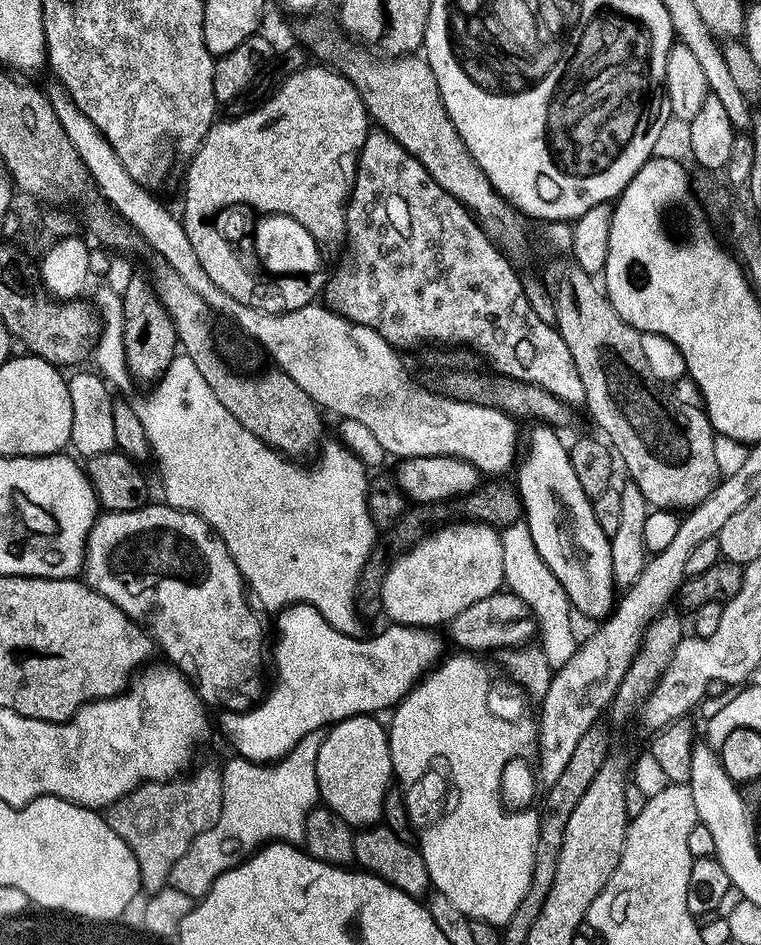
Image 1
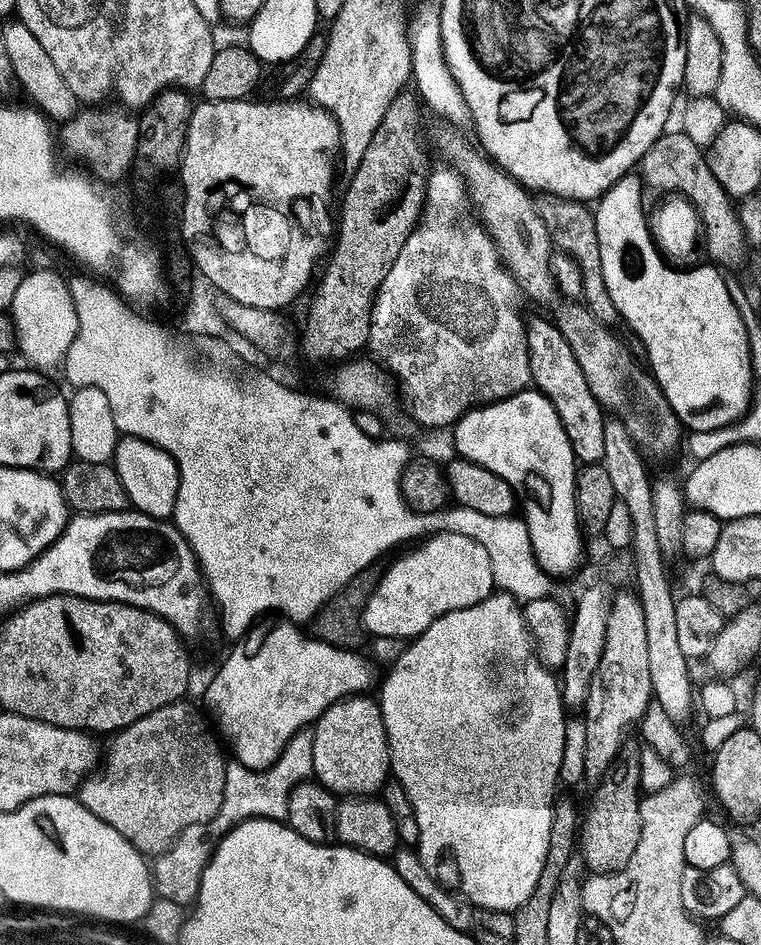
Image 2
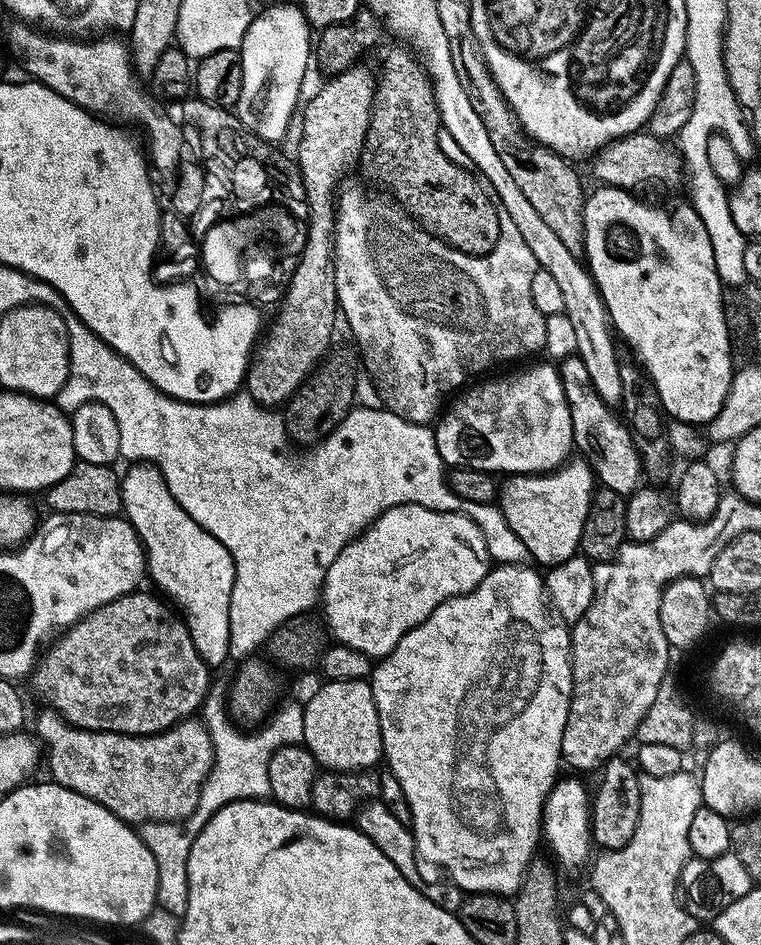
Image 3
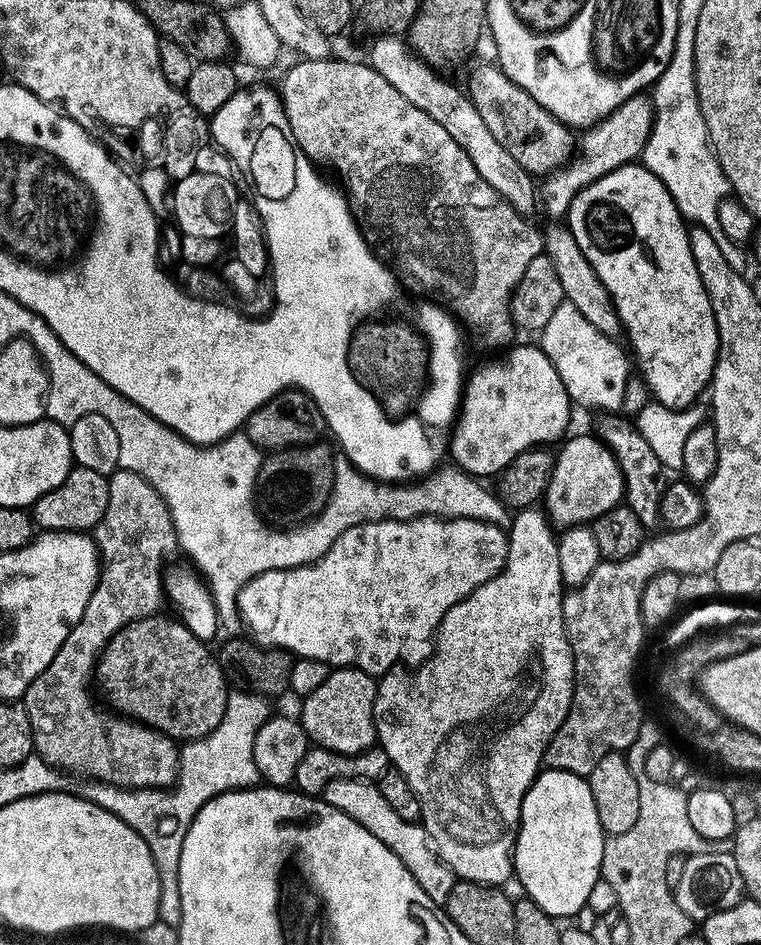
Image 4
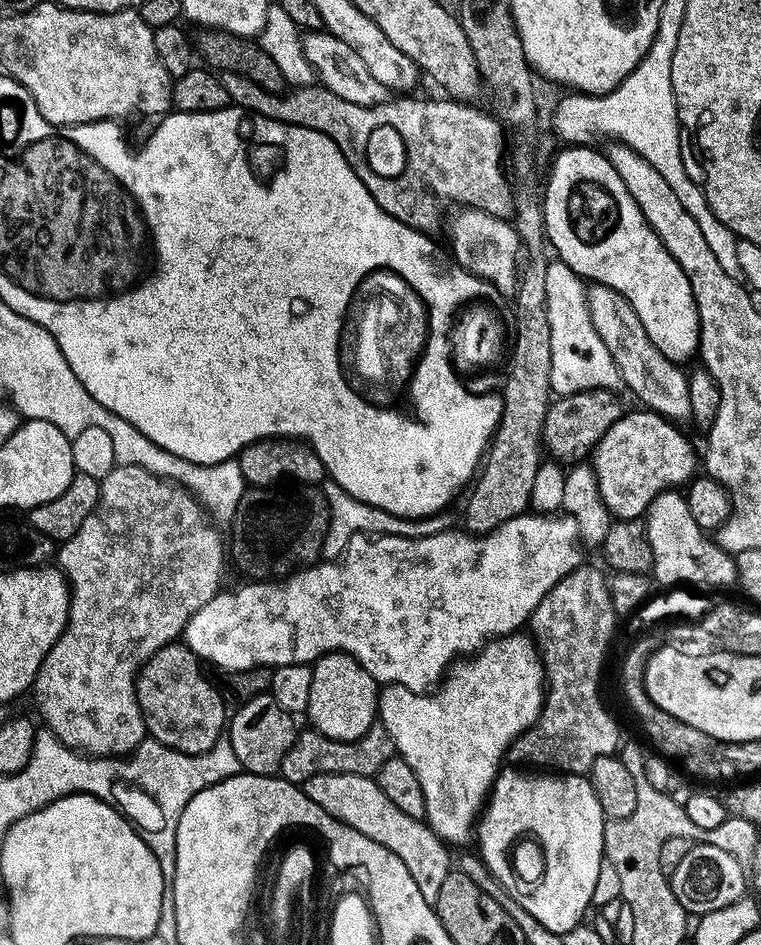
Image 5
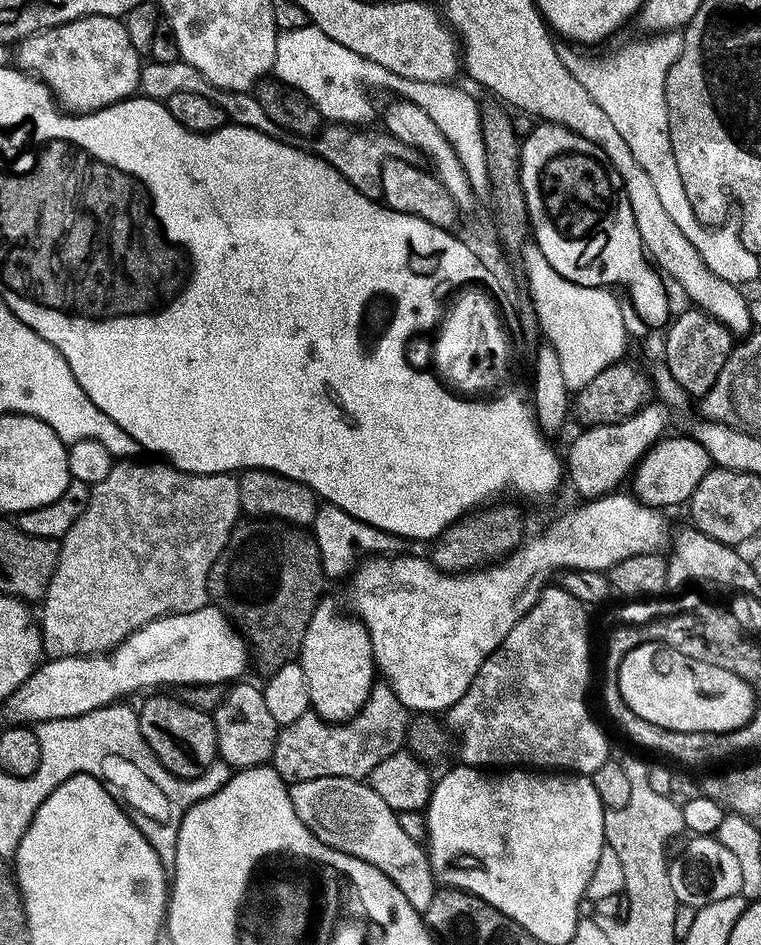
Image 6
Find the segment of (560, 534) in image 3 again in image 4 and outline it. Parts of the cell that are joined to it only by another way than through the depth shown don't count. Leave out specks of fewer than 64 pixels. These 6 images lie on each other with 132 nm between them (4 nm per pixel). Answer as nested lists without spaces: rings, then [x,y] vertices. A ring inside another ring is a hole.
[[[595,435],[571,436],[559,445],[560,452],[555,453],[556,465],[542,497],[542,508],[548,519],[564,530],[596,521],[624,500],[624,475],[604,441]]]

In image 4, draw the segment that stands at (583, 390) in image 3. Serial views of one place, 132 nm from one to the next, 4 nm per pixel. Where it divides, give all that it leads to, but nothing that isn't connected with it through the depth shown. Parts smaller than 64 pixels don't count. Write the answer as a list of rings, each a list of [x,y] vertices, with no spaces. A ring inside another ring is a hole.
[[[604,414],[600,417],[602,418],[598,436],[614,454],[614,458],[622,470],[626,505],[638,516],[639,522],[646,530],[652,530],[655,524],[661,523],[660,503],[666,483],[666,477],[664,477],[666,469],[658,462],[654,450],[650,450],[646,438],[642,438],[642,434],[636,429],[636,425],[631,419],[620,414]]]

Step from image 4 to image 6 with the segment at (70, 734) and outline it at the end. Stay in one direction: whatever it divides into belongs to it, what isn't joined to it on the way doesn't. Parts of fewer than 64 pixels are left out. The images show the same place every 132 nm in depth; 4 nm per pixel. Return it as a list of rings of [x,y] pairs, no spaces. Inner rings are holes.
[[[134,460],[117,461],[110,473],[91,487],[90,505],[71,526],[64,537],[59,541],[60,553],[54,570],[54,578],[50,578],[50,586],[46,590],[42,601],[44,613],[38,616],[40,642],[45,657],[57,656],[94,656],[107,654],[124,641],[132,632],[146,626],[152,620],[159,620],[161,616],[177,616],[183,612],[193,612],[205,607],[209,603],[208,575],[212,572],[214,562],[222,554],[226,542],[232,533],[233,527],[241,519],[241,494],[239,479],[231,473],[216,473],[202,475],[200,473],[183,472],[172,465],[157,460],[148,466]]]

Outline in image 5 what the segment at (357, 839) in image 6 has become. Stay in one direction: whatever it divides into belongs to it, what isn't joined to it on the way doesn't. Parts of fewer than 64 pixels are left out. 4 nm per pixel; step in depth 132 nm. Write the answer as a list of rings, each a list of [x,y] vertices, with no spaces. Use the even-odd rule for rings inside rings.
[[[314,774],[302,785],[310,802],[318,802],[326,814],[330,814],[338,822],[358,830],[358,834],[366,834],[366,838],[374,838],[378,846],[386,846],[390,854],[398,854],[402,858],[406,870],[410,870],[410,878],[414,878],[418,890],[422,890],[422,898],[435,905],[442,881],[448,877],[450,858],[449,847],[437,836],[433,828],[429,828],[424,820],[410,818],[410,814],[402,814],[382,790],[378,790],[375,779],[358,774]]]

